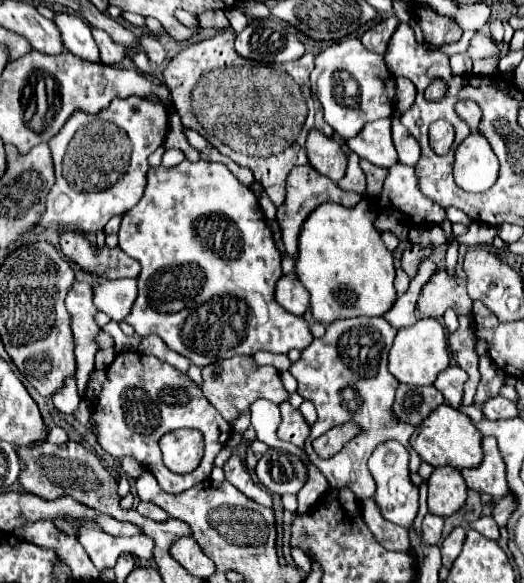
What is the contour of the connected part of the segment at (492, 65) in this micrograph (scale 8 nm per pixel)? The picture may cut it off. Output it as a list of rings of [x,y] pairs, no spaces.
[[[489,55],[489,57],[485,57],[485,59],[477,59],[473,71],[475,71],[477,75],[495,75],[497,61],[499,61],[499,55]]]

